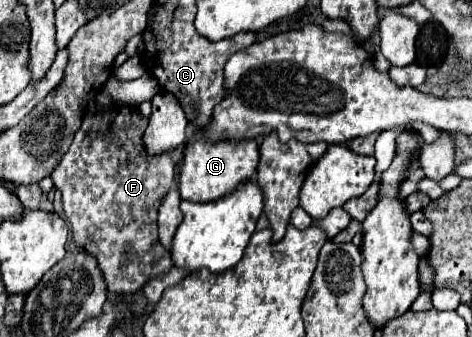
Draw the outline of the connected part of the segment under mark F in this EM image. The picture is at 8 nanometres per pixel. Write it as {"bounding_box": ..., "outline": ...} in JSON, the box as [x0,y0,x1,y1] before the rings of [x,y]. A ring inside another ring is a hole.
{"bounding_box":[51,105,175,295],"outline":[[[113,105],[101,113],[85,113],[83,125],[75,133],[69,151],[61,165],[57,165],[57,171],[51,173],[55,189],[63,193],[63,209],[73,231],[73,241],[97,257],[109,291],[117,295],[133,295],[141,291],[149,279],[173,267],[171,255],[157,239],[157,209],[175,183],[175,163],[169,151],[159,155],[149,155],[145,151],[143,133],[147,125],[149,117],[141,115],[137,107]]]}

